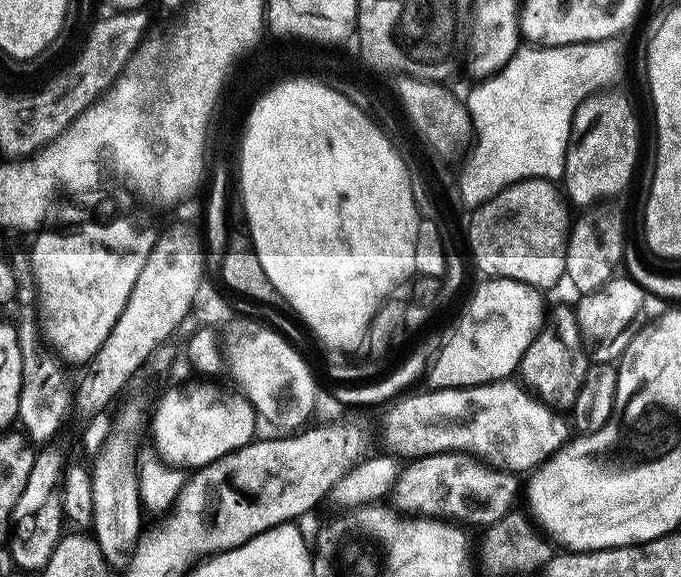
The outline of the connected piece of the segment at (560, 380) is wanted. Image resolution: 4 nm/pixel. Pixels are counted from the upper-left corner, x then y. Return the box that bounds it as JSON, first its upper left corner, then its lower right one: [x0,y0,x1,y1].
[518,304,589,410]

